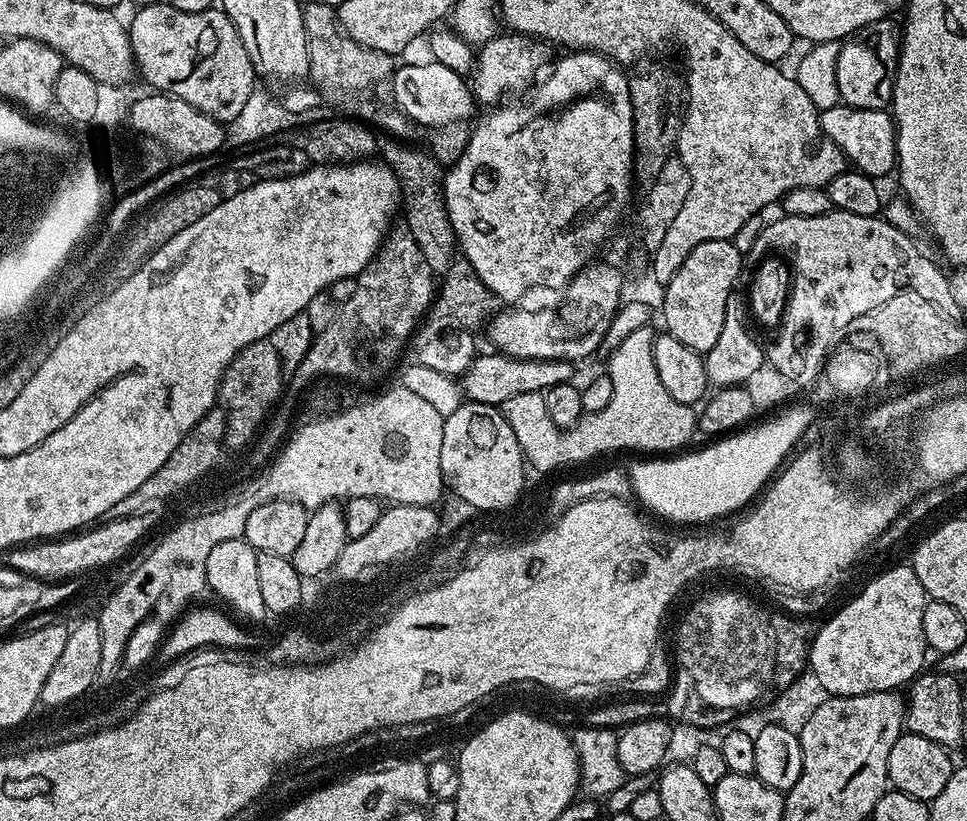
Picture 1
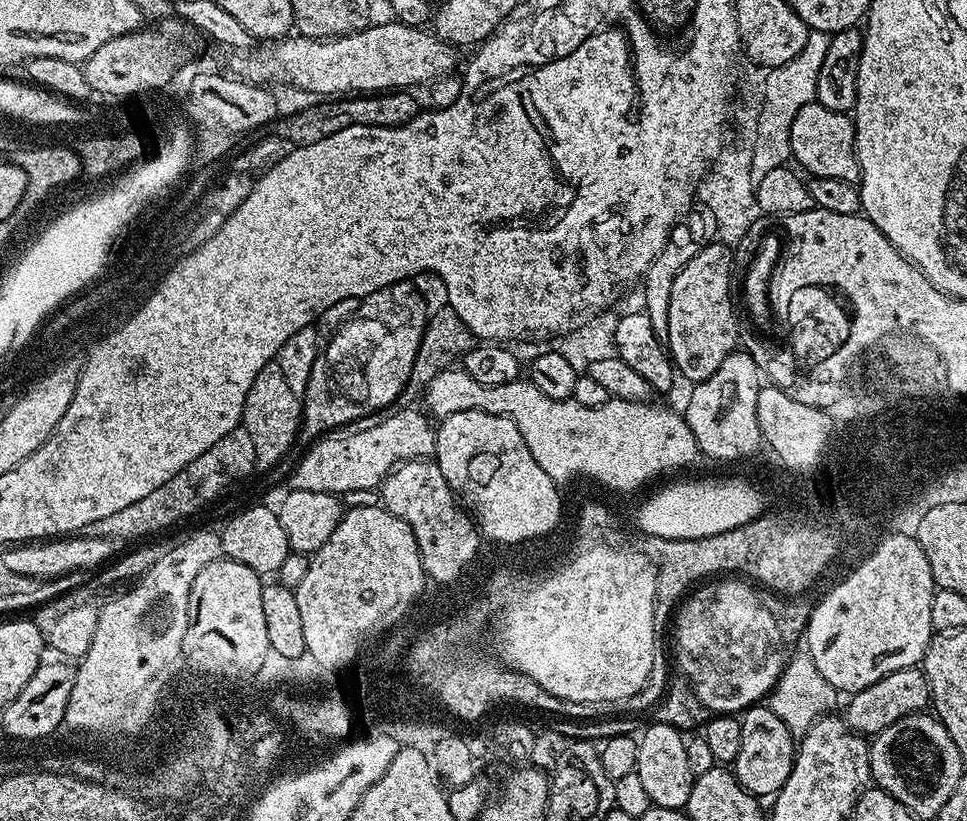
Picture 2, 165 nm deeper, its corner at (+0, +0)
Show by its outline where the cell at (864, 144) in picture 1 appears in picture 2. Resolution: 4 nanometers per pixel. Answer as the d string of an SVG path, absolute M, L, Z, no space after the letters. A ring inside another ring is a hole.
M815 102L802 106L802 110L794 114L794 122L790 126L790 150L792 160L800 163L809 172L809 177L838 178L851 184L856 184L860 179L856 125L847 112L835 112Z

